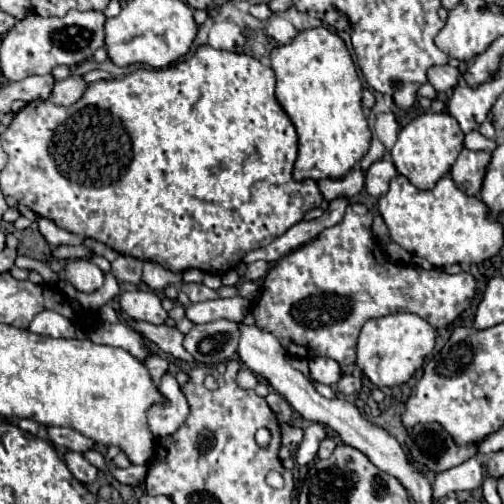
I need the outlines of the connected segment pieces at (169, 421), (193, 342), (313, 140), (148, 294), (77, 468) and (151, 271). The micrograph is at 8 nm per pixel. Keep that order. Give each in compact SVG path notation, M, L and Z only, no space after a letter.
M165 373L161 377L161 383L157 385L157 391L165 397L163 403L155 403L147 409L147 423L155 437L167 437L183 425L189 413L187 399L181 393L179 383L171 373Z
M221 319L205 325L195 325L185 335L183 347L195 357L197 363L213 365L233 359L237 341L239 341L237 323Z
M325 27L299 31L291 43L271 51L271 67L277 77L275 97L291 119L299 137L299 157L293 177L337 179L343 177L369 151L371 131L361 107L361 81L347 45Z
M149 289L125 291L119 295L119 307L129 319L161 325L167 319L167 311L161 307L161 299Z
M67 451L63 455L69 471L73 473L73 477L81 483L93 483L95 477L97 477L97 467L93 467L81 453L75 453L75 451Z
M145 261L143 263L143 283L147 287L151 287L153 291L163 291L167 285L177 285L181 283L183 275L181 273L173 273L153 261Z

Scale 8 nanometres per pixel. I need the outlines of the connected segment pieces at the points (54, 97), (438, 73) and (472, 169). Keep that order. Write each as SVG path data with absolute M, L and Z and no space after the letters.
M71 75L59 83L55 83L49 101L55 105L73 105L77 103L87 89L87 83L79 75Z
M433 65L427 71L427 81L435 87L435 91L453 89L459 83L459 69L451 65Z
M463 149L457 157L457 161L453 163L449 175L463 193L479 195L489 159L491 159L491 155L487 151Z

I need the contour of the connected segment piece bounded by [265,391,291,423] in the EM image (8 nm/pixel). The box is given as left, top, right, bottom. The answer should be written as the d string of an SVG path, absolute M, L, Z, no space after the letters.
M271 391L265 399L267 399L269 407L277 413L279 421L281 421L281 423L289 423L289 419L291 419L291 405L289 405L283 397L279 397L275 391Z

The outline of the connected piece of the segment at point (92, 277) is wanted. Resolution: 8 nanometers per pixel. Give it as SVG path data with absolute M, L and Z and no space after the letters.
M73 259L65 265L67 281L83 293L93 293L103 285L103 271L89 259Z

